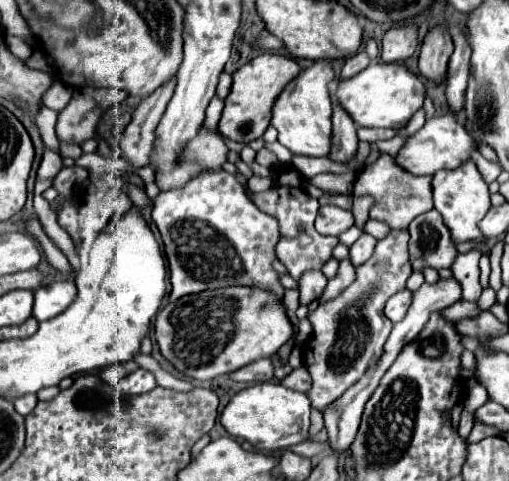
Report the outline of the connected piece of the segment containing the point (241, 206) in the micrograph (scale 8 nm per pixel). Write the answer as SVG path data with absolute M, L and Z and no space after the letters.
M203 170L195 174L185 186L159 192L153 200L153 222L161 232L165 244L165 254L171 268L171 300L177 300L185 294L197 294L207 288L223 288L233 284L249 284L271 290L273 294L283 296L283 288L277 280L277 272L271 262L275 260L275 244L279 240L277 220L269 214L263 214L245 194L243 186L235 180L233 174L225 170Z

